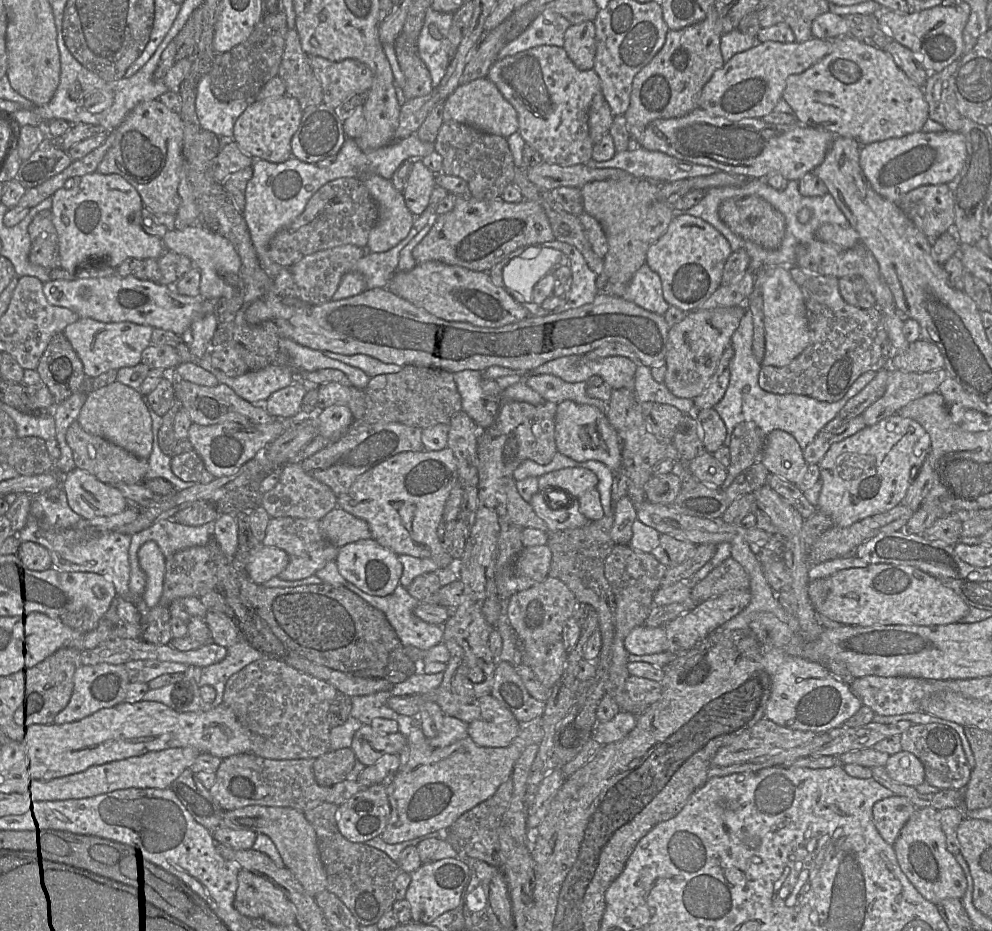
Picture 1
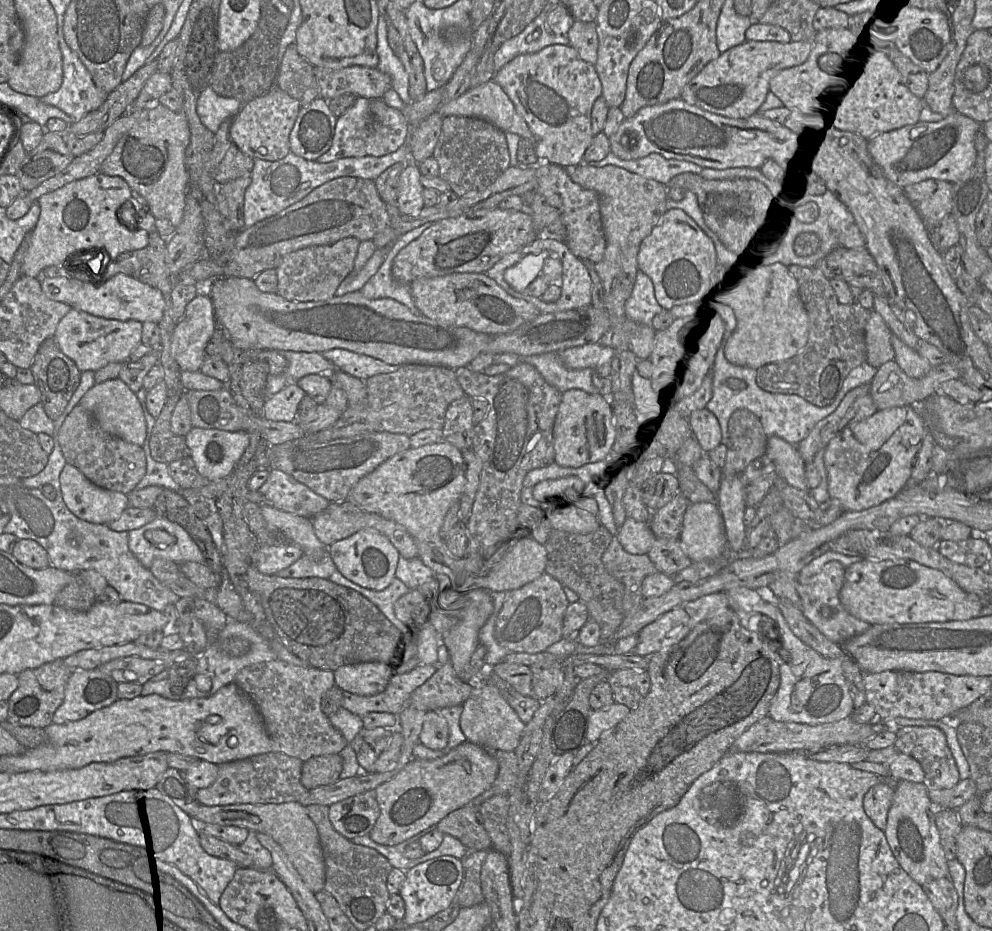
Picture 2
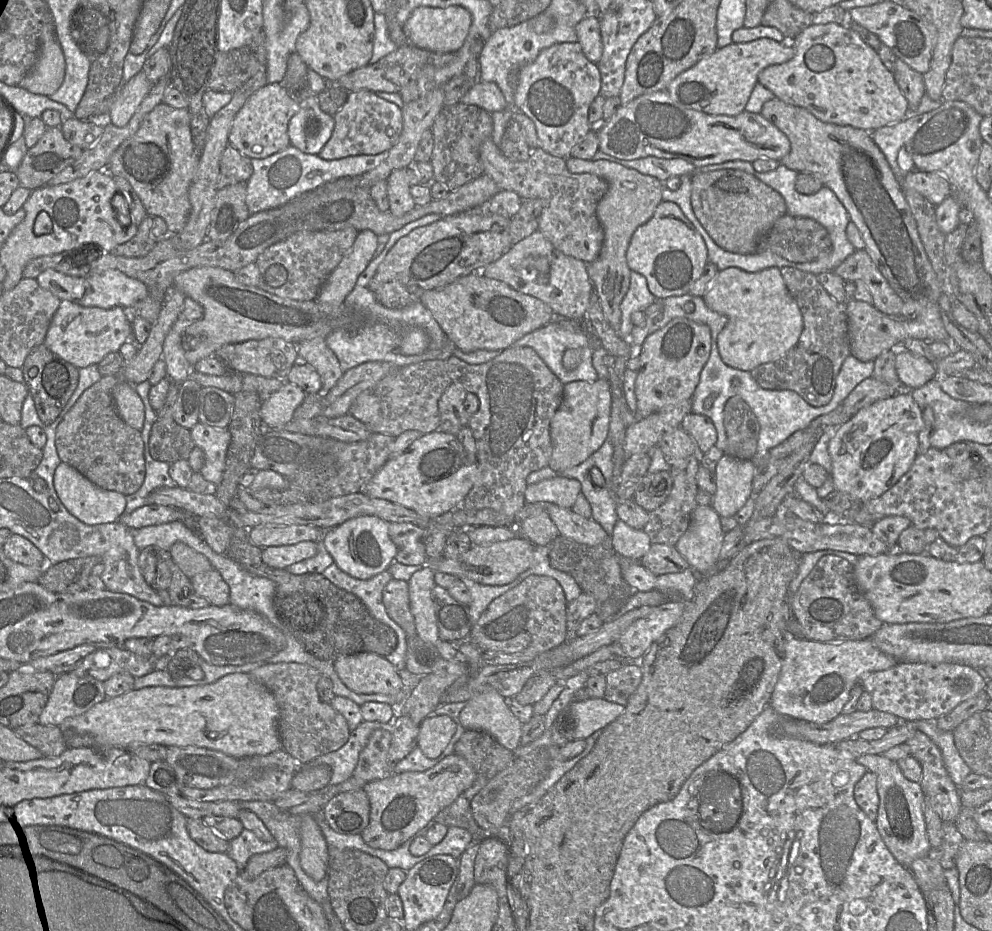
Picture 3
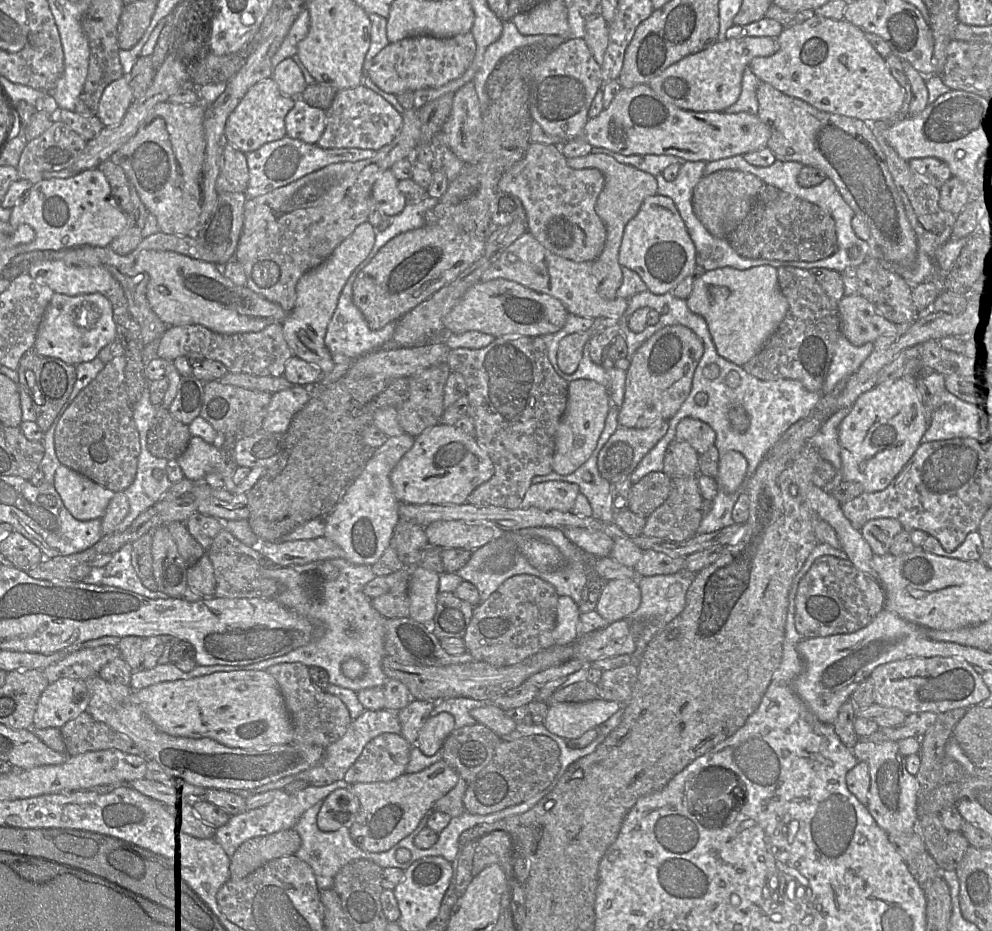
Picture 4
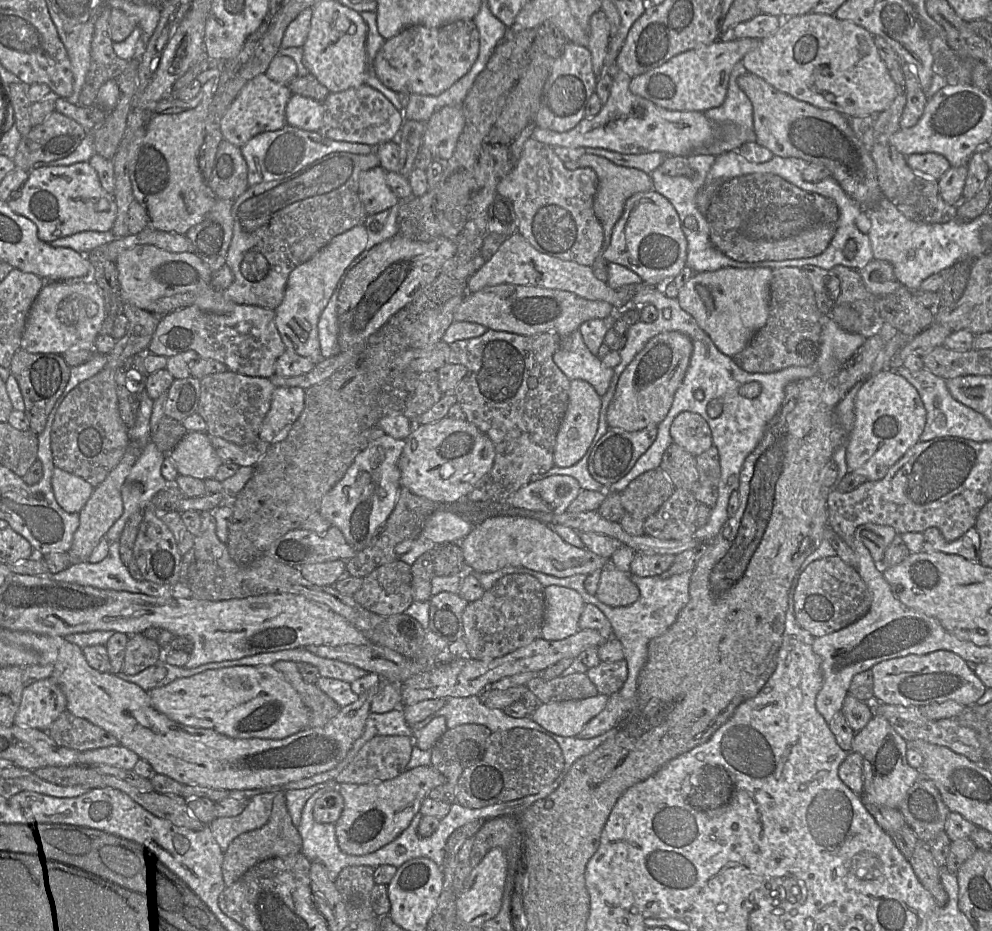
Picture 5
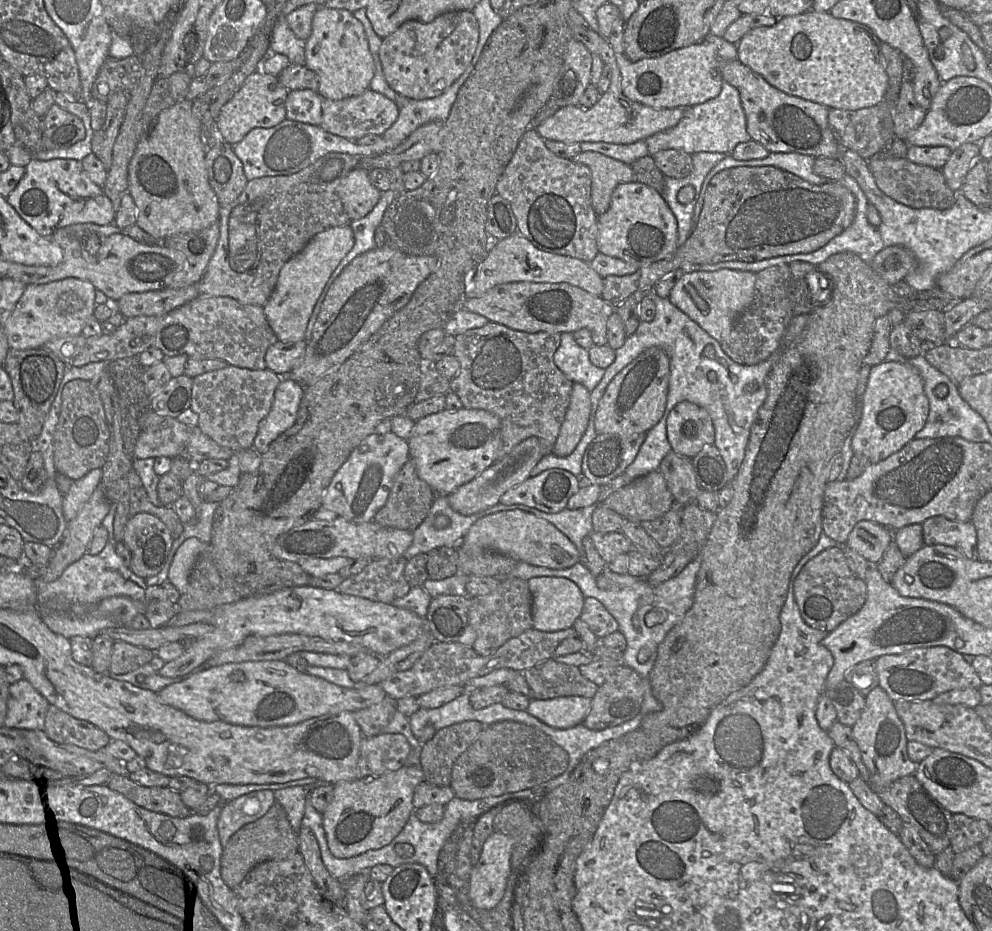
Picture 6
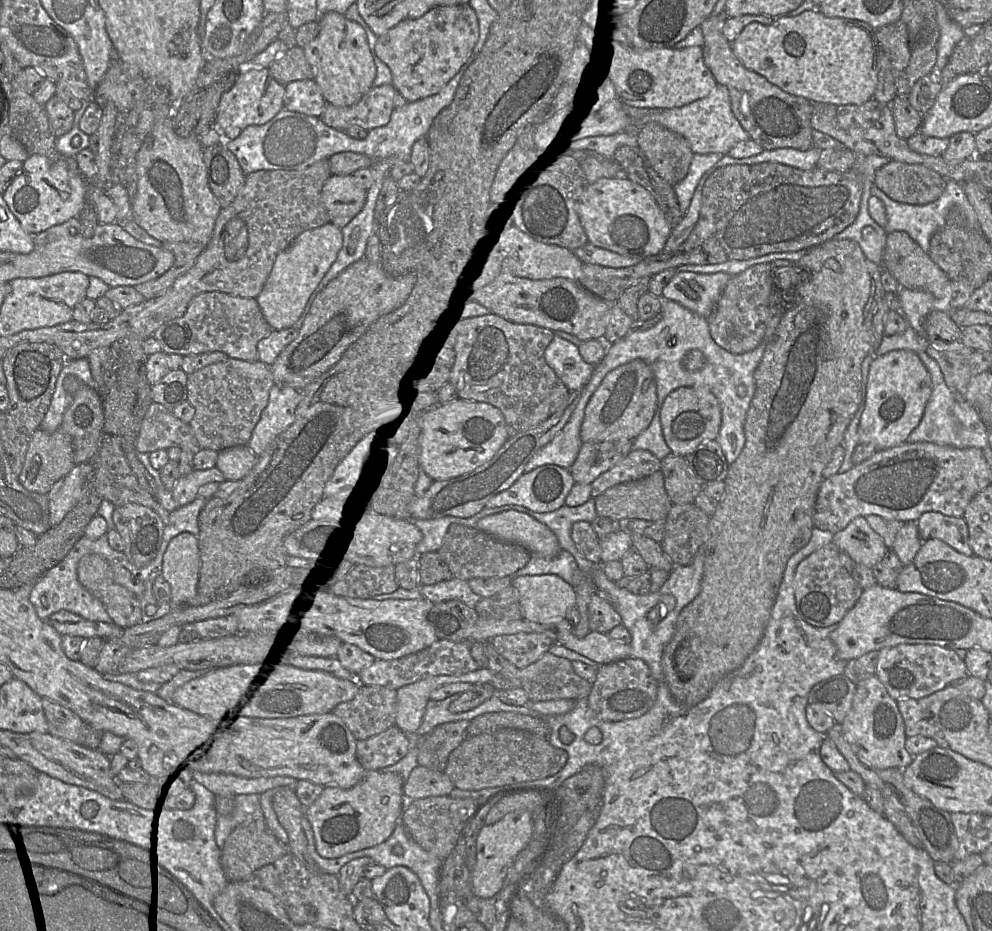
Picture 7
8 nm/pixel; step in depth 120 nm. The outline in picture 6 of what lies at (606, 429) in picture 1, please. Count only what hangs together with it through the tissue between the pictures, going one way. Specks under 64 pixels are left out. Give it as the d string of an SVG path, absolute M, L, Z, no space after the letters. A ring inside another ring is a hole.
M573 383L570 403L552 453L566 457L574 451L587 428L590 412L590 391L580 383Z

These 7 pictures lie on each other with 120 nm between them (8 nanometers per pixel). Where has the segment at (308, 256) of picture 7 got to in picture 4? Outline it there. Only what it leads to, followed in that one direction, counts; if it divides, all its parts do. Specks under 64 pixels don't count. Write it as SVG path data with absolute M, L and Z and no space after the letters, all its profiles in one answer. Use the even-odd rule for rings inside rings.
M367 221L358 225L353 233L344 239L331 255L317 267L301 276L296 285L296 301L282 324L282 331L292 354L314 366L326 375L335 366L325 346L327 326L337 307L338 299L347 280L371 252L375 243L375 230Z

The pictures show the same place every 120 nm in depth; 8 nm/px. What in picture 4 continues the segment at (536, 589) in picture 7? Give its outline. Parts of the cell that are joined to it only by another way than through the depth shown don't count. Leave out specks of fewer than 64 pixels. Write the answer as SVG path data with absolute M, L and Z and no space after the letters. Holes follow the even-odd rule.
M559 596L556 627L553 631L555 644L573 644L576 641L580 614L578 604L572 598Z

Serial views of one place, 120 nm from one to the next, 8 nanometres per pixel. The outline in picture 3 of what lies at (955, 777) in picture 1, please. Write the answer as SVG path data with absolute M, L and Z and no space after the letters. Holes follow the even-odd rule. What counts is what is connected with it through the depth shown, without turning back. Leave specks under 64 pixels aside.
M917 730L906 742L912 755L921 765L919 782L943 822L955 822L962 808L960 790L949 776L938 746L923 732Z

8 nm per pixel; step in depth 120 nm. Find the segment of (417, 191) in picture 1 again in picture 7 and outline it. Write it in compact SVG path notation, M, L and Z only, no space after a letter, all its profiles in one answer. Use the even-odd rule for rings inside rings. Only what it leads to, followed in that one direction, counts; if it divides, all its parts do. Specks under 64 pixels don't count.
M332 174L323 185L321 197L330 222L343 228L363 209L367 189L354 175Z

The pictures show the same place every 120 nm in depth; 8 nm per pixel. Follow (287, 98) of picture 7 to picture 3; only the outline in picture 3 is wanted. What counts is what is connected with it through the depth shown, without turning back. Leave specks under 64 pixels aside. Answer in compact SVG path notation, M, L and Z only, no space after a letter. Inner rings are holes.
M315 94L298 101L299 111L292 116L287 129L290 145L303 153L318 155L333 133L334 117L321 110Z

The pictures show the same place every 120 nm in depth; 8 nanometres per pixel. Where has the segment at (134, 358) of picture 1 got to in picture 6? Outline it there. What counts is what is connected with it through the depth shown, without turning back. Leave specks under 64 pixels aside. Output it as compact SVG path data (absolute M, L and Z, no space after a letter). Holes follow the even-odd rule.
M66 278L47 284L29 284L5 325L5 334L9 346L15 350L38 349L43 348L52 339L82 335L86 320L94 315L95 306L96 288L89 281Z

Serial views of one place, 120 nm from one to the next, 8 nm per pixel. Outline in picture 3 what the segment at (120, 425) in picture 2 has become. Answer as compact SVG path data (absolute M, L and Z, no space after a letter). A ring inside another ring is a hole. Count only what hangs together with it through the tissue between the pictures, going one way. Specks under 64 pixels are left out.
M121 379L113 389L117 412L130 427L141 431L145 420L144 405L132 384Z

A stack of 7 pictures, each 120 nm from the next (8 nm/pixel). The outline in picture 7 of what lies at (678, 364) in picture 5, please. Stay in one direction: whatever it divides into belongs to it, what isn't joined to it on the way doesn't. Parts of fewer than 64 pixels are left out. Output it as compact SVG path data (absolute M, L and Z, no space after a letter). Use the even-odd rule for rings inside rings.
M634 360L609 372L590 397L580 428L582 443L633 440L651 423L657 408L656 382L648 364Z

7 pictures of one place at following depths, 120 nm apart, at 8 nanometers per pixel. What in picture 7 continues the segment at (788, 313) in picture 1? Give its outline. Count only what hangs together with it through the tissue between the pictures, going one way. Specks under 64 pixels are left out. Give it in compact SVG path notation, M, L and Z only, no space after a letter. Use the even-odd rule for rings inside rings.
M681 271L664 287L662 297L708 319L731 277L724 272L707 274Z

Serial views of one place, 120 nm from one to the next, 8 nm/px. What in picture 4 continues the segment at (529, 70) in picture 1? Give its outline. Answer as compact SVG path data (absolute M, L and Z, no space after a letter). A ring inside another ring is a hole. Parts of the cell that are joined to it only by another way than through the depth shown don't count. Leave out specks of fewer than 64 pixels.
M583 38L567 39L553 49L534 70L529 90L529 110L533 120L548 135L567 142L581 136L589 120L592 101L602 90L601 66Z

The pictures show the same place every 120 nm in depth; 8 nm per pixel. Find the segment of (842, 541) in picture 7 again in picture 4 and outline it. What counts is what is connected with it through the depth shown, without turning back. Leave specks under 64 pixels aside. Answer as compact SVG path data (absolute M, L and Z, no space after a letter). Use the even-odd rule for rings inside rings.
M878 518L865 523L860 532L870 544L873 553L881 556L889 552L893 538L902 530L903 526L898 520Z

